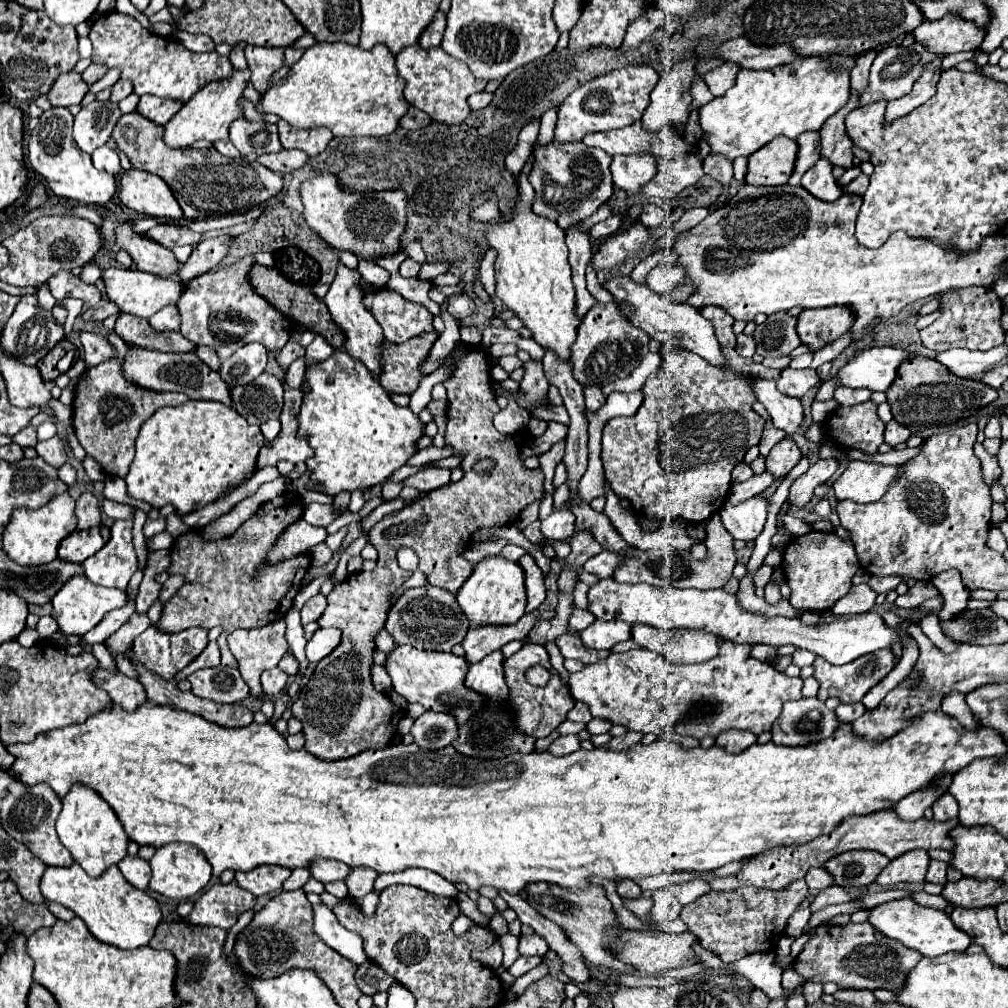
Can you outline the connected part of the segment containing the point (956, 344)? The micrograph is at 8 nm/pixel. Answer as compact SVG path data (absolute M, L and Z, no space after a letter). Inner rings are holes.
M961 288L951 290L941 296L945 300L943 314L927 328L921 330L923 346L941 352L949 348L969 348L969 350L991 350L1003 344L1005 330L1001 328L1003 304L991 288Z

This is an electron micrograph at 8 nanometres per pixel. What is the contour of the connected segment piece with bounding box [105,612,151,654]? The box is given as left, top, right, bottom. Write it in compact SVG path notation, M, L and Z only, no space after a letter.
M135 612L115 634L111 634L111 636L105 640L107 650L113 652L113 654L127 654L129 648L133 646L133 640L135 640L141 632L145 632L149 626L151 626L149 618Z

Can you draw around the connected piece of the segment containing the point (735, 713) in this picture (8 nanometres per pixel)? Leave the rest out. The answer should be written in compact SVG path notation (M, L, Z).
M717 638L719 654L711 660L699 664L687 664L687 668L669 664L663 656L651 650L629 650L621 654L609 654L605 660L587 664L581 672L571 674L571 694L575 700L589 704L589 710L595 718L607 718L613 724L627 726L629 730L641 734L663 734L677 732L681 736L693 736L697 740L705 736L717 738L725 730L749 730L753 734L769 732L781 708L787 700L801 700L801 678L789 678L785 672L779 672L771 662L761 662L751 656L751 644L733 644L729 640Z

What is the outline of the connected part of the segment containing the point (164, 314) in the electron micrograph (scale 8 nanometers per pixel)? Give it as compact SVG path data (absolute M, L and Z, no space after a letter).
M169 306L169 308L161 310L161 312L157 312L155 316L149 318L149 324L155 330L173 330L173 332L179 332L179 328L181 328L181 316L179 316L177 306Z

